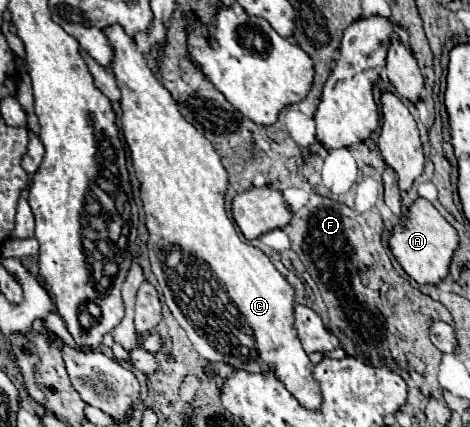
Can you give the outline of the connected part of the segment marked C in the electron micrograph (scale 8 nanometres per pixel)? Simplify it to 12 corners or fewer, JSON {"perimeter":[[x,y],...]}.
{"perimeter":[[114,25],[148,255],[200,357],[322,395],[294,287],[228,171]]}

